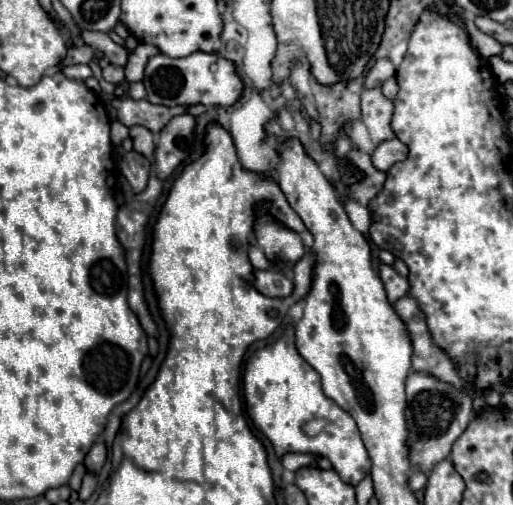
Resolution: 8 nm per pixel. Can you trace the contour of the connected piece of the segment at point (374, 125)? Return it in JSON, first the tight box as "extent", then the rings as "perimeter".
{"extent":[362,88,394,144],"perimeter":[[[380,88],[364,90],[362,92],[362,122],[366,124],[374,144],[394,138],[390,120],[392,120],[392,102],[382,96]]]}

